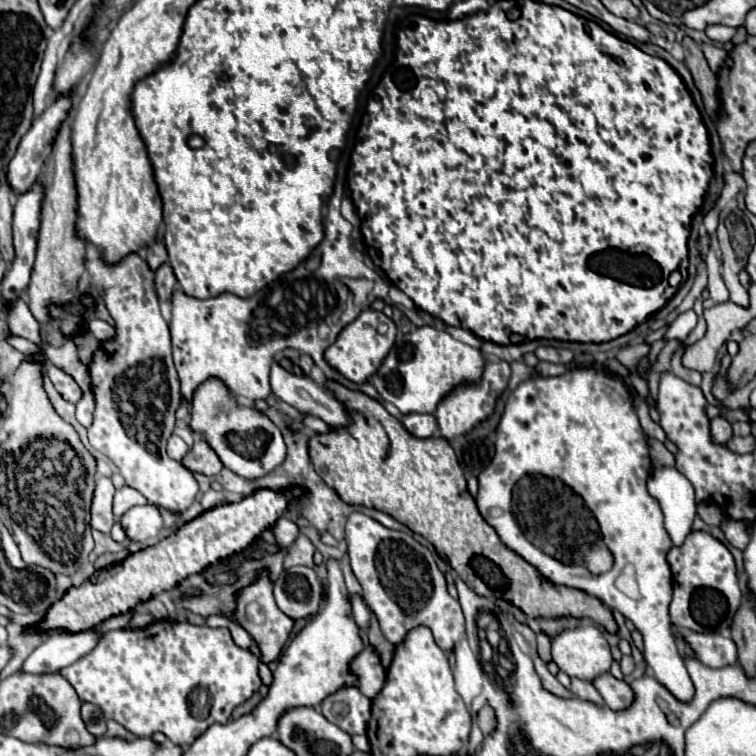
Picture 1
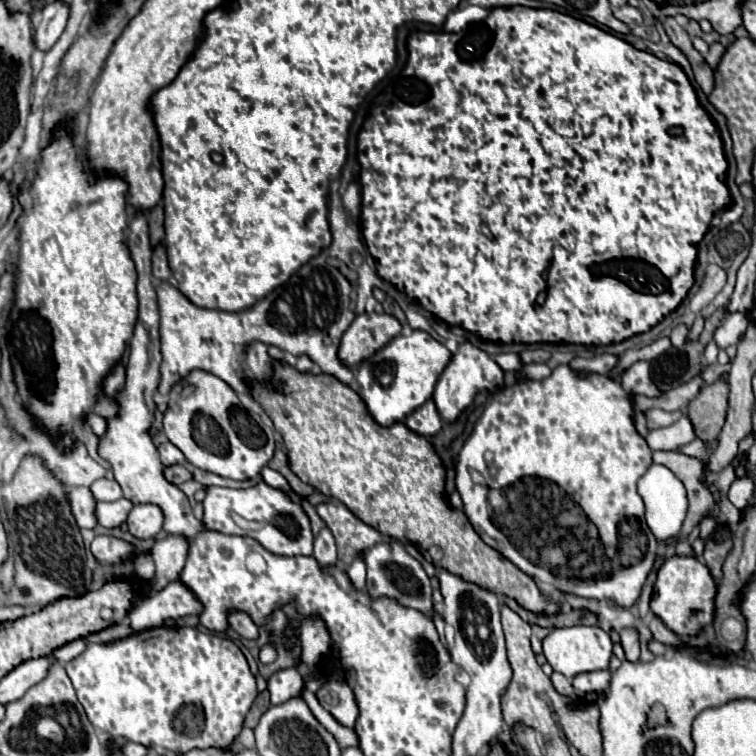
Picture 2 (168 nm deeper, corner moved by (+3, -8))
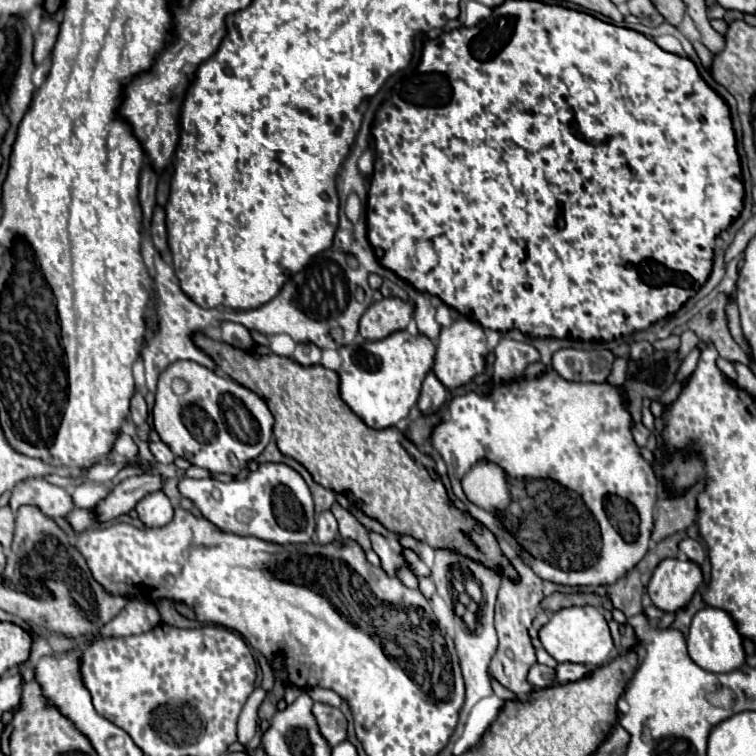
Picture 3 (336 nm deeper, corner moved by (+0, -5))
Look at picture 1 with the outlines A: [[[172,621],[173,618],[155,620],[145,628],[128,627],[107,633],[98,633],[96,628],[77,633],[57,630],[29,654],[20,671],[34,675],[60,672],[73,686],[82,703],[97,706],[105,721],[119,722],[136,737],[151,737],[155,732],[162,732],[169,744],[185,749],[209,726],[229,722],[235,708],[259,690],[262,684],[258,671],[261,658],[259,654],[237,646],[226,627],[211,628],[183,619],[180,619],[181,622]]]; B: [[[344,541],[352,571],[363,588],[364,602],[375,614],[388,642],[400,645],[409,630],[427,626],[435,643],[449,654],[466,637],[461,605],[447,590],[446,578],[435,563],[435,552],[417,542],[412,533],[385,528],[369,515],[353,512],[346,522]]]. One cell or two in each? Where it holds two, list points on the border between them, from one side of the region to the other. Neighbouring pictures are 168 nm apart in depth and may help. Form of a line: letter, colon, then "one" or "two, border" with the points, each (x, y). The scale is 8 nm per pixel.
A: two, border (102, 633), (87, 653), (68, 666), (63, 667), (60, 671)
B: one

